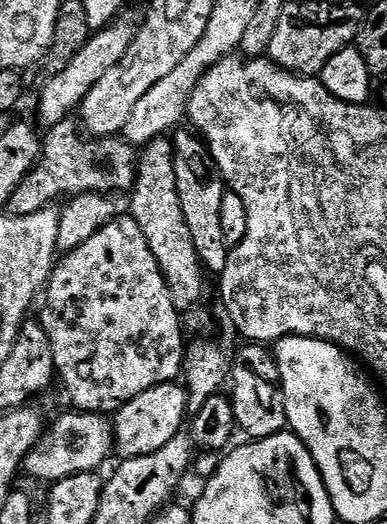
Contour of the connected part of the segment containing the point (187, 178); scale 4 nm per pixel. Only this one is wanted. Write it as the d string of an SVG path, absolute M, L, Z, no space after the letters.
M179 128L174 131L173 145L175 148L175 179L177 180L177 192L181 200L181 212L185 214L185 224L189 226L189 236L193 236L193 248L197 248L197 256L203 264L203 269L208 275L222 275L227 266L229 247L227 238L223 234L223 195L225 183L219 177L212 161L211 153L207 151L207 144L198 134L190 129Z

